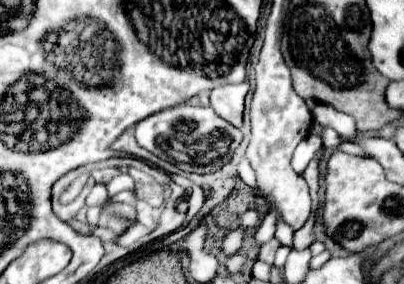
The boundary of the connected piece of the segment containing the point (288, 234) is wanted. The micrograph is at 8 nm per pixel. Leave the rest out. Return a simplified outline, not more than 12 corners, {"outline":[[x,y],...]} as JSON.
{"outline":[[281,220],[275,236],[282,245],[293,247],[294,232]]}

